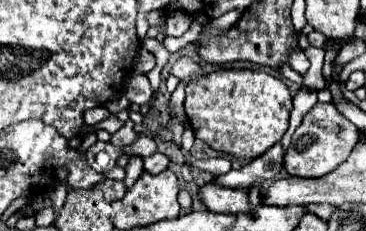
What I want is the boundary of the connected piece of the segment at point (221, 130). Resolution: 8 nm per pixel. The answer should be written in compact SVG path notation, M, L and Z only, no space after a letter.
M220 69L186 83L184 109L196 139L202 139L214 151L238 159L256 159L286 133L292 95L288 87L270 73L252 69Z

